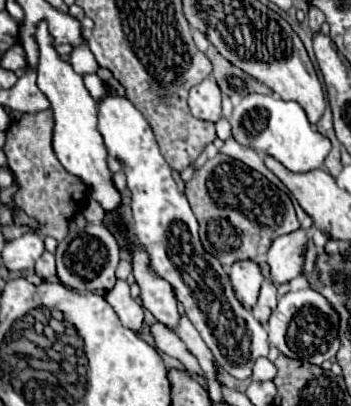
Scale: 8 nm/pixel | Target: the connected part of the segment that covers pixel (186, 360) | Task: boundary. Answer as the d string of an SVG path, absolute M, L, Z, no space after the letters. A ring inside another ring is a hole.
M153 322L151 324L151 336L155 340L155 348L159 352L165 352L173 358L177 358L191 374L197 374L197 376L205 376L205 372L201 370L197 358L185 348L185 344L181 342L181 338L175 334L175 330L171 330L169 326L161 324L161 322Z

